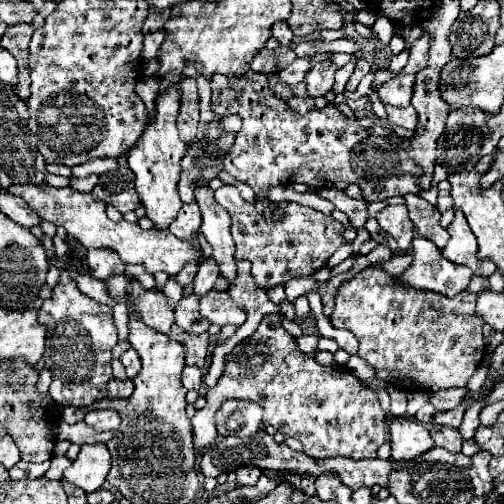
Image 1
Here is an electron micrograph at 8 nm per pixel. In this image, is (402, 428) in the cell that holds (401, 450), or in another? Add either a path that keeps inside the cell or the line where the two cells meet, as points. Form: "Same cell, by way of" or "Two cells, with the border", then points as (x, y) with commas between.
Same cell, by way of (404, 439)

